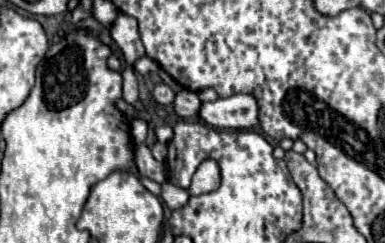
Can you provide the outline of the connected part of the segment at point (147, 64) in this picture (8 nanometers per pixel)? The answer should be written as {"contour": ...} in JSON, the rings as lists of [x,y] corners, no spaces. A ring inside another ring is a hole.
{"contour":[[[142,56],[134,62],[134,70],[140,72],[140,74],[148,74],[148,72],[156,72],[158,70],[158,64],[154,60],[150,60],[148,56]]]}

